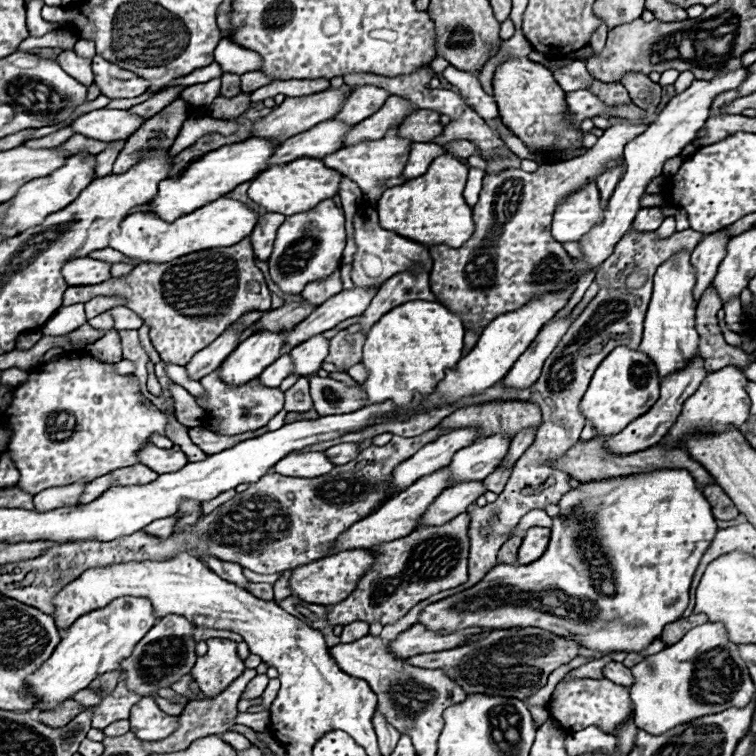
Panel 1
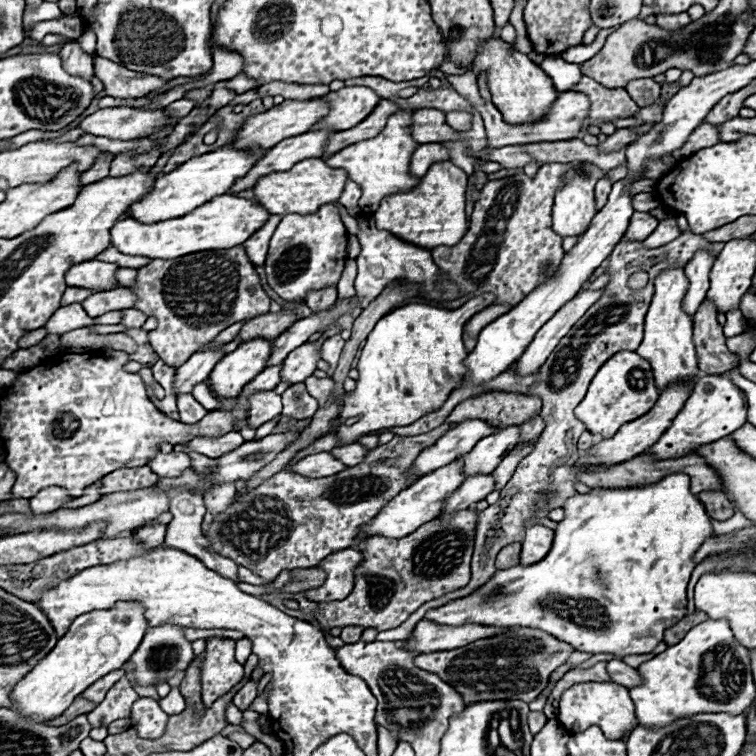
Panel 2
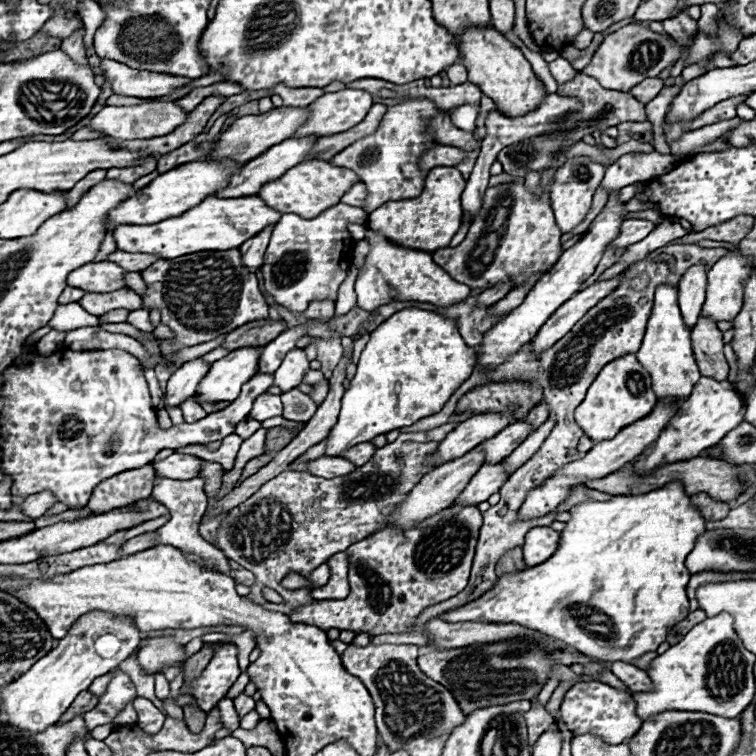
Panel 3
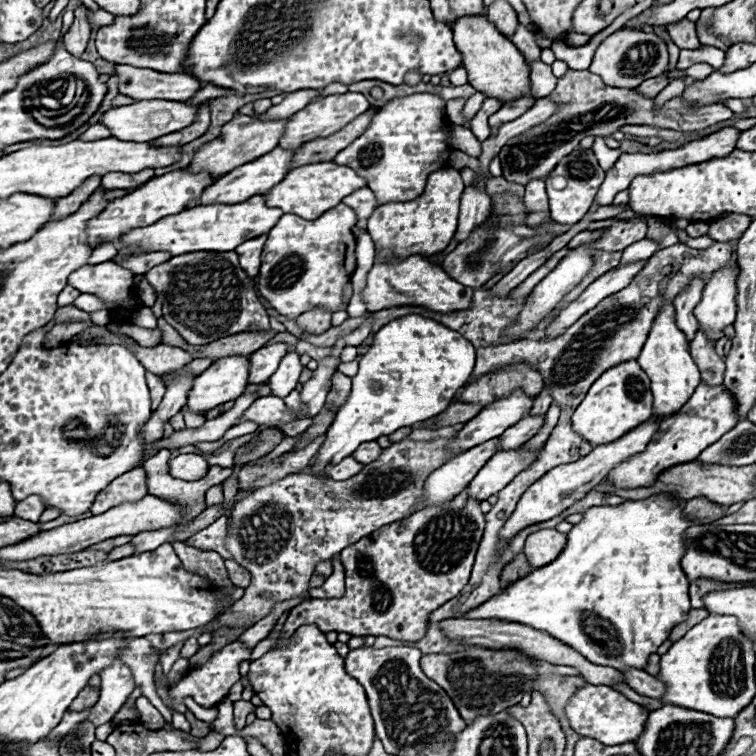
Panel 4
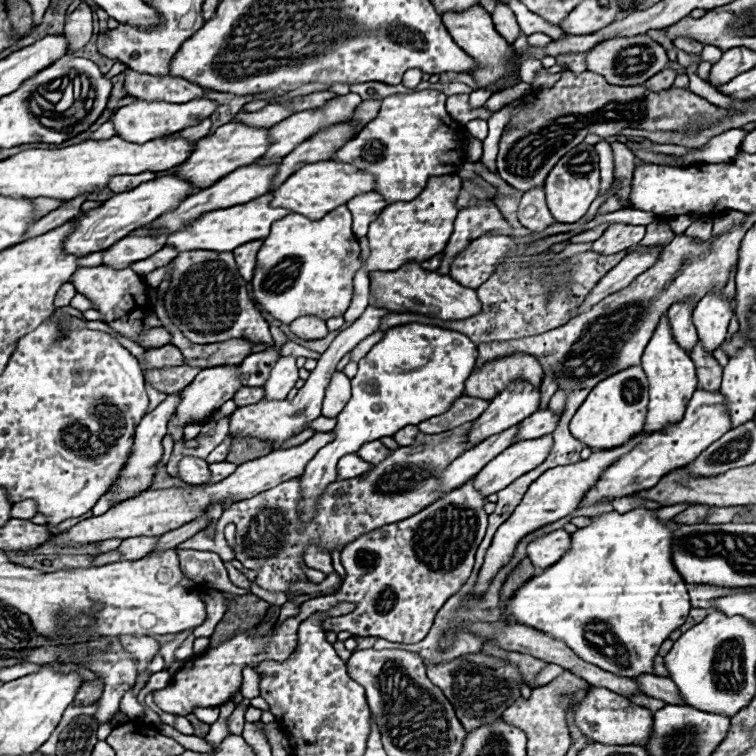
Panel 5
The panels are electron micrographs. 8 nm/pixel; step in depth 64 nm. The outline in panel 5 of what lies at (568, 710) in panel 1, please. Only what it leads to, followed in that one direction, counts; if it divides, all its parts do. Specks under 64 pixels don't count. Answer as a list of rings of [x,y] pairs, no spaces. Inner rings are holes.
[[[590,686],[586,696],[574,706],[574,724],[592,742],[602,742],[610,746],[618,744],[644,746],[652,728],[652,712],[648,708],[632,704],[626,696],[610,692],[608,688]]]

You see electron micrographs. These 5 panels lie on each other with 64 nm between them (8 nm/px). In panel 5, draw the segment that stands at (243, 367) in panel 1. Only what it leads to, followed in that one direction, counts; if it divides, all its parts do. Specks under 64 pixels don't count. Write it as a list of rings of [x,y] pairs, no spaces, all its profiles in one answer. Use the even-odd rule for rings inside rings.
[[[222,364],[214,368],[204,368],[190,382],[190,386],[182,390],[182,400],[172,420],[176,418],[182,426],[188,420],[202,422],[226,400],[232,400],[240,388],[242,388],[240,364]]]

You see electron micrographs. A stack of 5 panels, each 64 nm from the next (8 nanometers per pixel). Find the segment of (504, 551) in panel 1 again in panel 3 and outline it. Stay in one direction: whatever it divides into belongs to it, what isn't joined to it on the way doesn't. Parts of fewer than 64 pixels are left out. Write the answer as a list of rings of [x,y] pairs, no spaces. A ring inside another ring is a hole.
[[[512,548],[510,552],[506,552],[498,564],[496,564],[496,574],[504,574],[504,572],[514,572],[514,570],[522,570],[524,568],[524,560],[522,560],[522,548]]]

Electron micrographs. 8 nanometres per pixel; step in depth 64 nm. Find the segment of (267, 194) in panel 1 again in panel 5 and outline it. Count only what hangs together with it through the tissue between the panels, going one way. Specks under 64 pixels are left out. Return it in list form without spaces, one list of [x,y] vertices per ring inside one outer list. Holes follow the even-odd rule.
[[[324,160],[316,164],[304,164],[300,170],[296,170],[292,176],[286,178],[282,186],[278,186],[274,194],[274,208],[290,208],[290,212],[298,212],[306,218],[322,218],[326,212],[346,204],[356,194],[374,190],[374,176],[358,172],[356,168],[350,168],[352,164],[342,164],[336,160]]]

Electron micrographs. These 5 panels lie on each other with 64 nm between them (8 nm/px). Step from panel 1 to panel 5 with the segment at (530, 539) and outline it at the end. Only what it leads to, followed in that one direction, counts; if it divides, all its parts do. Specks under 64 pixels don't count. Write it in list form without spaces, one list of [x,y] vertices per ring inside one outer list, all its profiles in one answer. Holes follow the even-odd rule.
[[[564,530],[548,532],[526,546],[526,556],[536,568],[548,568],[570,550],[570,534]]]

